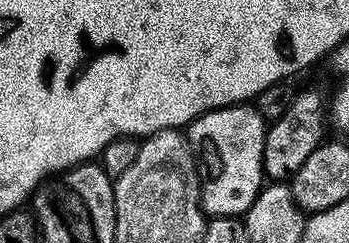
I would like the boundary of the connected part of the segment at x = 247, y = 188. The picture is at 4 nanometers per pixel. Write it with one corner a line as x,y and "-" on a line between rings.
247,102
231,104
227,108
214,108
213,111
201,114
192,124
187,125
185,135
188,144
193,149
195,163
201,177
199,202
208,217
229,216
239,218
246,214
249,206
253,206
257,194
265,186
263,151
265,150
268,127
268,121
263,119
258,108

